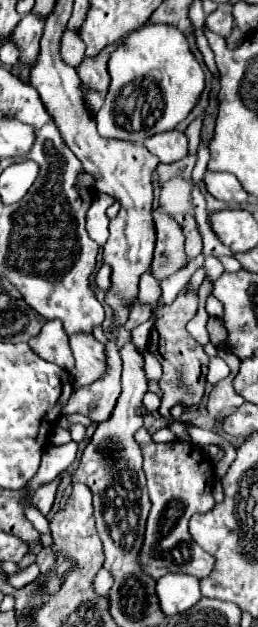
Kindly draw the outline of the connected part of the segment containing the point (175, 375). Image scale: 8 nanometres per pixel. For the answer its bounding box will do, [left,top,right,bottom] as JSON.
[150,291,210,419]

